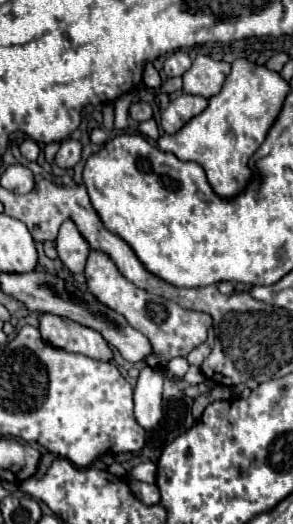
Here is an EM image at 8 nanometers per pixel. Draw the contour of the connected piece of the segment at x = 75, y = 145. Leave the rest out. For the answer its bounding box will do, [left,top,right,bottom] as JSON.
[56,139,82,167]

